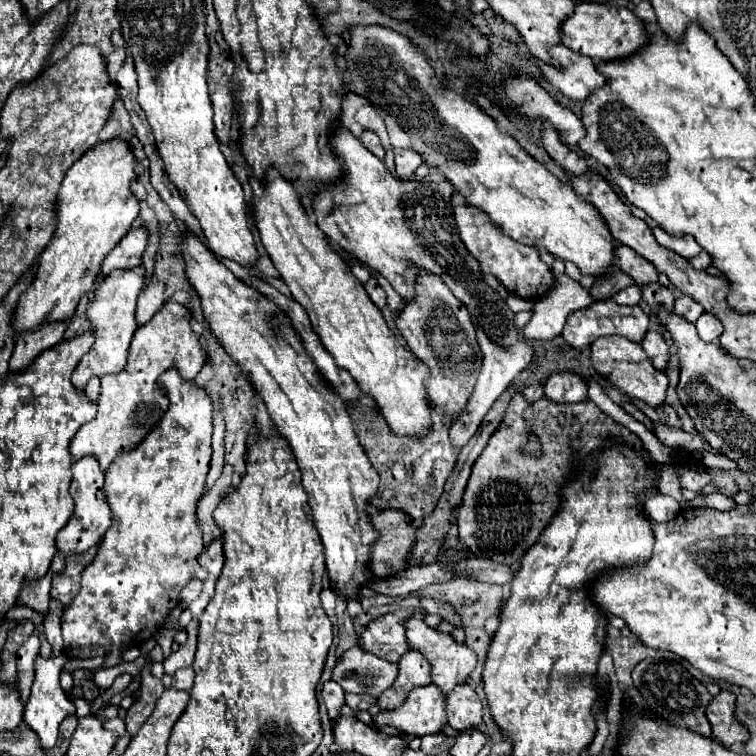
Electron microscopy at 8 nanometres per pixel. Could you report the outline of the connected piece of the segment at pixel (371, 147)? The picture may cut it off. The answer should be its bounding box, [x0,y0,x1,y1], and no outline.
[361,130,385,160]

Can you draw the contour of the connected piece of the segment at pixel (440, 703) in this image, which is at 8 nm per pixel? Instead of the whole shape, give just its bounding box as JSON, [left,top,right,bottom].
[375,684,447,736]

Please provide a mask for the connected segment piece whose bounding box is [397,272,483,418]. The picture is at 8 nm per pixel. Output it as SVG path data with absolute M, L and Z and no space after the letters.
M419 272L417 296L415 300L405 302L405 308L397 316L397 328L407 340L411 352L431 370L431 378L427 378L431 406L441 408L449 418L457 418L467 406L483 362L483 352L477 344L467 308L451 296L451 290L443 284L443 280L439 280L439 276Z

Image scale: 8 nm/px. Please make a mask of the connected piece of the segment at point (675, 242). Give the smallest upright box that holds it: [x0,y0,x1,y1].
[653,226,701,258]

